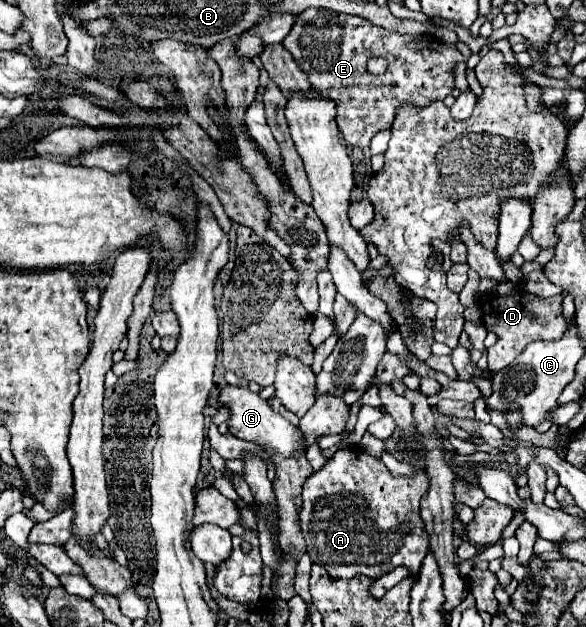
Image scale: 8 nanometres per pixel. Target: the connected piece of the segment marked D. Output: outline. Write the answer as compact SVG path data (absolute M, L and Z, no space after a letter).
M517 292L511 296L479 296L477 304L481 308L481 320L489 332L497 334L497 342L487 348L487 362L491 372L499 372L505 366L509 366L521 350L535 340L559 340L567 328L565 318L563 318L563 306L561 306L563 296L551 296L551 298L541 298L529 292Z

